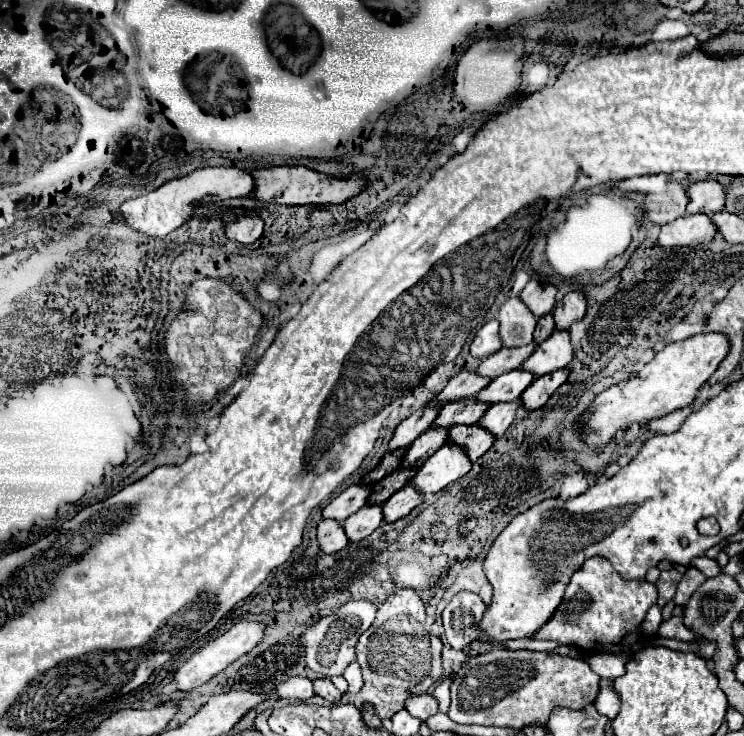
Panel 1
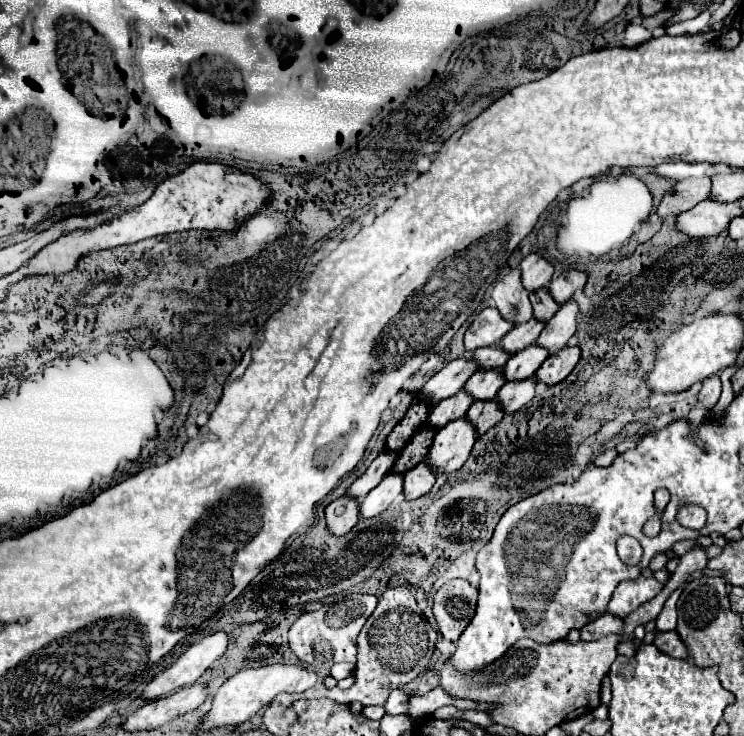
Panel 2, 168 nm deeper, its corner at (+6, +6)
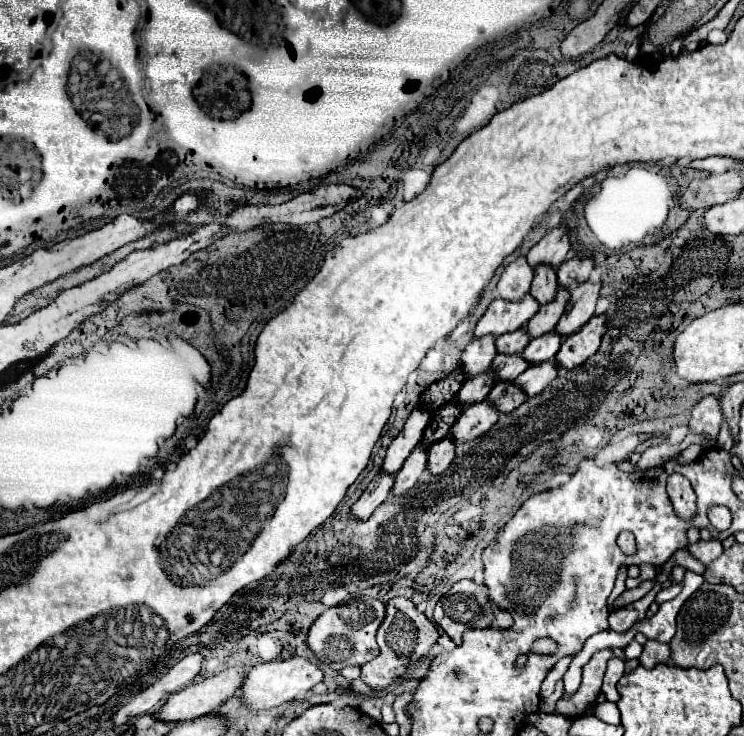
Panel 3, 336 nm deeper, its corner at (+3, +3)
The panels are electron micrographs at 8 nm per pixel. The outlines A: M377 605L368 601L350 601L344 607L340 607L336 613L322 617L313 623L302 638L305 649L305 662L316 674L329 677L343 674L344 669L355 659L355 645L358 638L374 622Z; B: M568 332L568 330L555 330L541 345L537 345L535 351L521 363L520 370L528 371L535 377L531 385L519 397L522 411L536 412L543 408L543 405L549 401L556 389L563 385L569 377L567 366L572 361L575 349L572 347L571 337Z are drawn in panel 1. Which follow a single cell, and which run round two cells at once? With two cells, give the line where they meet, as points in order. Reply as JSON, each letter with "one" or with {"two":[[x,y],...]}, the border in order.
{"A":"one","B":{"two":[[566,368],[560,368],[535,378]]}}

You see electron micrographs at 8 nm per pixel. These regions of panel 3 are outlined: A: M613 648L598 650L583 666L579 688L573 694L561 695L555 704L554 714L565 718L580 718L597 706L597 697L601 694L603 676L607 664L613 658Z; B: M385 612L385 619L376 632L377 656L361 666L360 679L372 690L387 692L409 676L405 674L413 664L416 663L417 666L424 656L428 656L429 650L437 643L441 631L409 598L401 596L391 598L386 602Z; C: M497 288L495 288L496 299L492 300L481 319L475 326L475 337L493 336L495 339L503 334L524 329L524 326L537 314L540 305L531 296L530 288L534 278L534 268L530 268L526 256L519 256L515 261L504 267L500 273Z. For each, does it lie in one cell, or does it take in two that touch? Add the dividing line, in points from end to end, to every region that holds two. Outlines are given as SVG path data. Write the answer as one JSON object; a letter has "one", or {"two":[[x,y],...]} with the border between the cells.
{"A":"one","B":"one","C":{"two":[[529,293],[516,301],[502,298],[496,299]]}}

